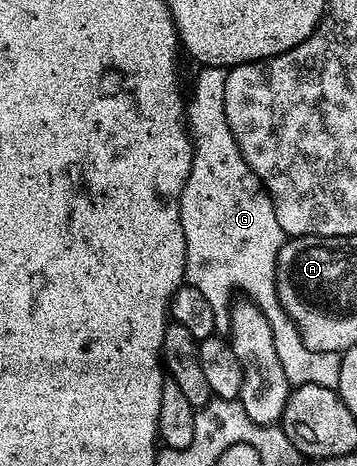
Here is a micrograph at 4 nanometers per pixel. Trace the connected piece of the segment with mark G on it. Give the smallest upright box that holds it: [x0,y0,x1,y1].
[180,68,340,389]

